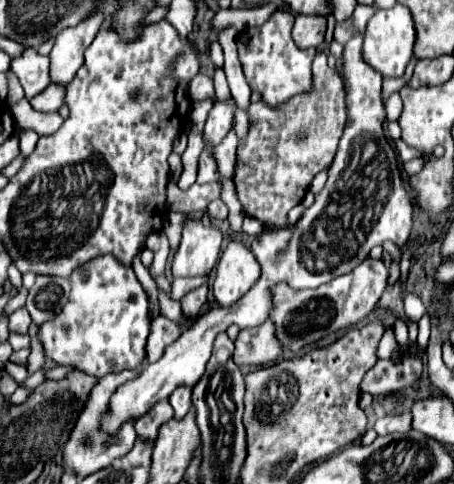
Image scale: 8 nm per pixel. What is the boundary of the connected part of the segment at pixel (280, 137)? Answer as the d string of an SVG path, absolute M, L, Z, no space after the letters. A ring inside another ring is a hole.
M318 51L314 57L310 91L294 95L280 107L270 107L264 101L252 103L248 121L250 129L236 153L236 197L244 213L258 219L262 227L282 229L288 211L304 199L314 175L332 163L346 123L344 83L336 69L328 67L326 53Z

